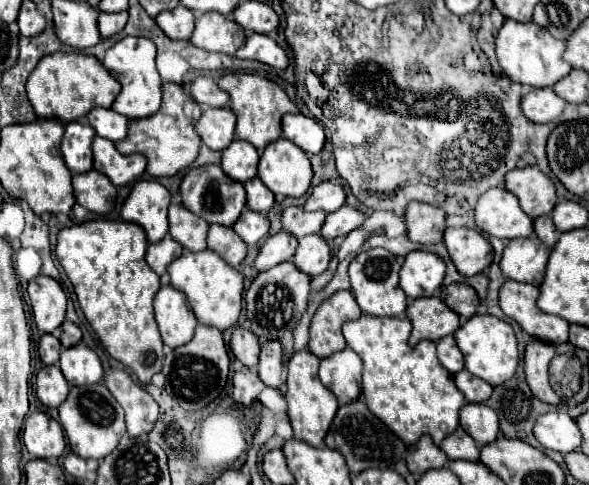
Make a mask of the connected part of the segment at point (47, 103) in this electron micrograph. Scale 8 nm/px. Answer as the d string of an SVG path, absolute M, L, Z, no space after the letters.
M79 51L53 53L39 59L37 67L27 79L27 97L39 119L61 119L65 123L85 117L93 107L109 109L119 95L121 85L107 69L93 57Z

